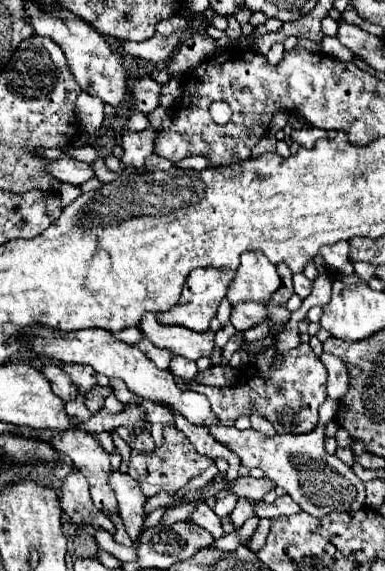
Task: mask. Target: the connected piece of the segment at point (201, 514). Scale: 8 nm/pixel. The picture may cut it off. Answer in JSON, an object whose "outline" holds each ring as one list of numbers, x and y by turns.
{"outline":[[207,504,197,506,197,510,191,514,189,520,191,520,193,524,209,530,209,532,213,534,213,538,221,538,221,536,225,534,223,528,221,528,221,518,219,518]]}

